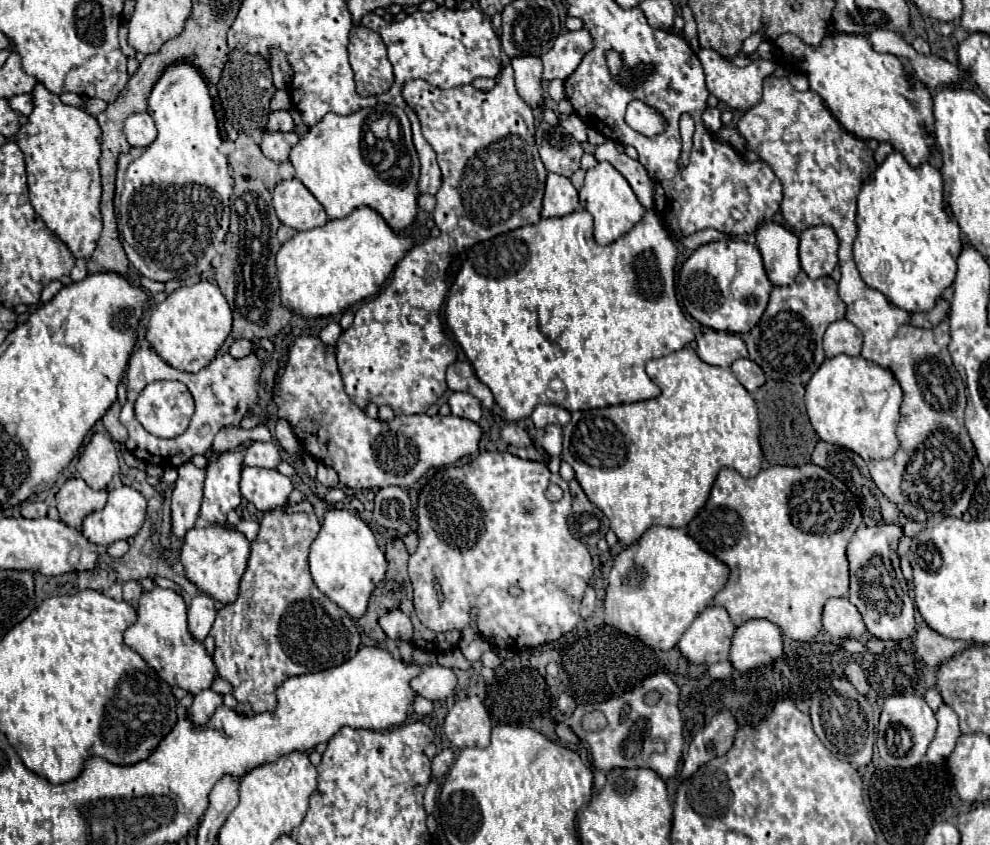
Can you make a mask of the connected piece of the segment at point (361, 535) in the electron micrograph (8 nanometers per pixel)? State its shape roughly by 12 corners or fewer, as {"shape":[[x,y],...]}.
{"shape":[[329,509],[311,545],[317,589],[351,619],[387,561],[357,515]]}

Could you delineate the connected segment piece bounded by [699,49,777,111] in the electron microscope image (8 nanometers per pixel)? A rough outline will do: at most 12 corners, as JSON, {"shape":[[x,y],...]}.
{"shape":[[713,49],[699,61],[707,89],[729,109],[759,103],[775,63],[755,59],[735,67]]}

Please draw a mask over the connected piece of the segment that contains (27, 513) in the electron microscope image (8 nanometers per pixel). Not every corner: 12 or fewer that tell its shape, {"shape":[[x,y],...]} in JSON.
{"shape":[[41,501],[21,503],[25,519],[39,519],[47,515],[47,505]]}

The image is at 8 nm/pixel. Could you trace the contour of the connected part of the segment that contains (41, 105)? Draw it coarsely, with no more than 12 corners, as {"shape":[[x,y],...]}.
{"shape":[[41,83],[15,135],[31,205],[89,259],[101,127]]}

